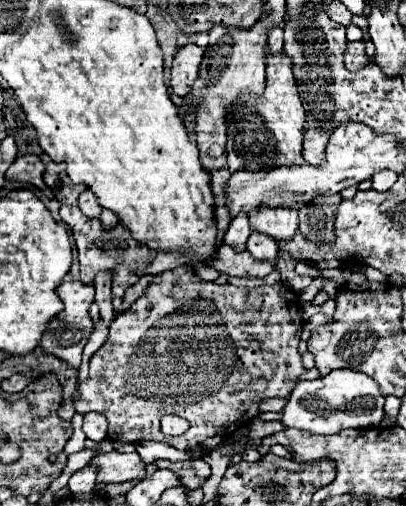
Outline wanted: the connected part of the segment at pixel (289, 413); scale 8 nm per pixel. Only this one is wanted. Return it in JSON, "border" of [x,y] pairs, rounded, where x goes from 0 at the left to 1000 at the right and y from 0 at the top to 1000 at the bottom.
{"border":[[[830,729],[800,745],[732,757],[712,796],[697,808],[692,836],[702,844],[756,848],[786,860],[835,856],[855,844],[874,844],[874,848],[933,844],[943,828],[943,800],[948,800],[948,785],[938,781],[933,761],[914,745],[869,729]]]}

